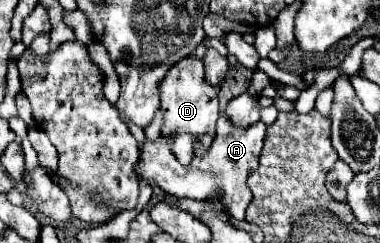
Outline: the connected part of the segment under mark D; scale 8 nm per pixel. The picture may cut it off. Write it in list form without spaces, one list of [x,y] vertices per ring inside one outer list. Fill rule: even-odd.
[[[184,57],[176,65],[170,67],[162,81],[162,97],[160,97],[160,109],[164,111],[164,125],[162,133],[174,139],[174,155],[182,165],[188,165],[194,157],[194,141],[202,141],[204,145],[210,145],[216,133],[216,121],[218,121],[218,93],[216,89],[204,79],[204,63],[198,57]]]

